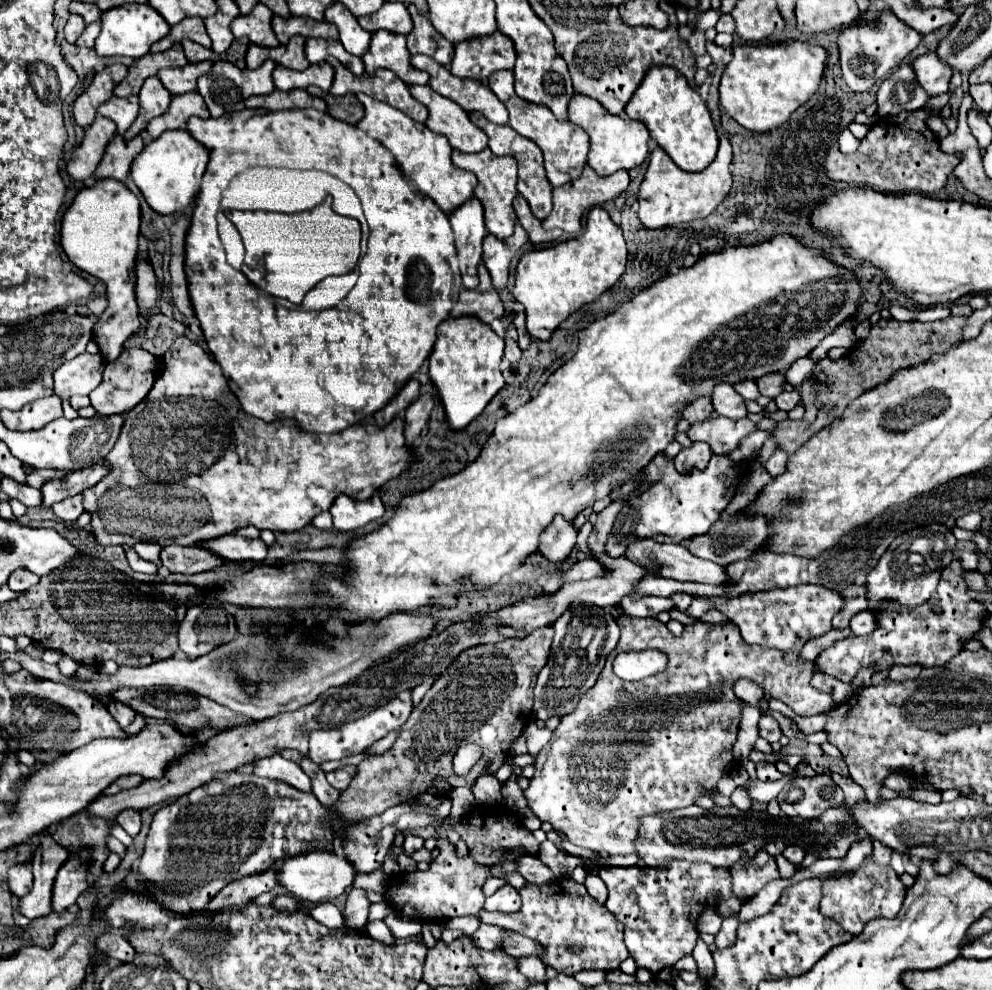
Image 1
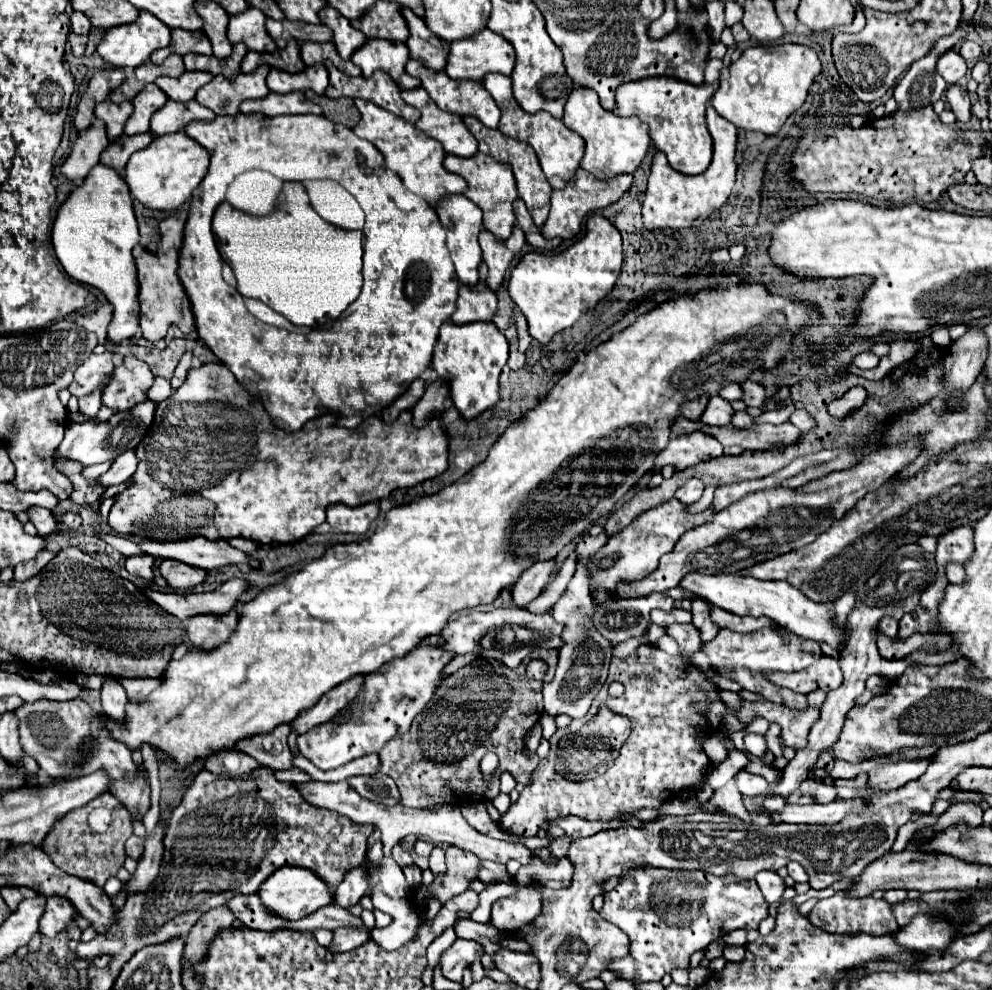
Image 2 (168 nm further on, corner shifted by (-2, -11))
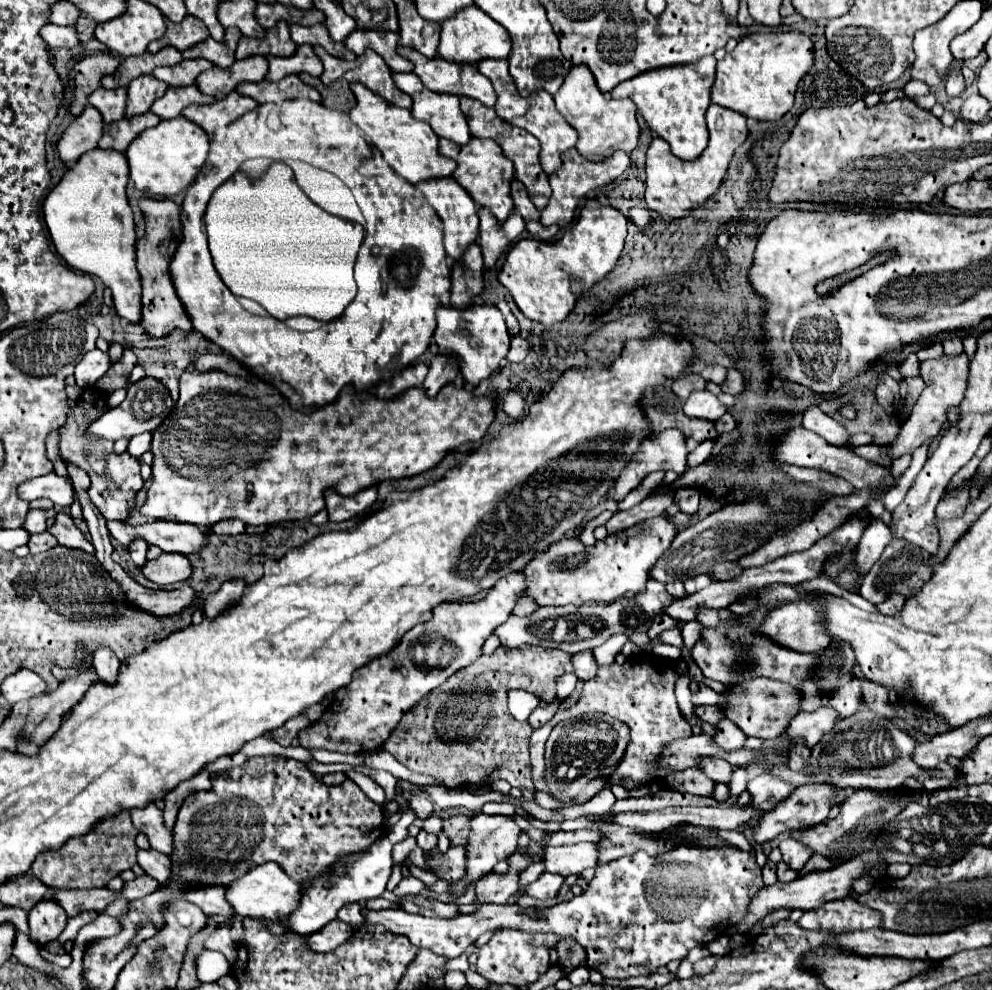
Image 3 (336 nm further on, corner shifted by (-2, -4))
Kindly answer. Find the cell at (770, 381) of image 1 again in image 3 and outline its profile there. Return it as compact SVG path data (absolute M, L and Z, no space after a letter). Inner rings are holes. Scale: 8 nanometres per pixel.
M731 368L731 370L729 370L729 374L727 374L727 380L725 380L725 384L723 384L721 388L723 388L723 392L725 392L725 394L737 396L737 394L741 394L741 392L745 390L745 386L747 386L747 382L745 382L743 374L741 374L739 370Z

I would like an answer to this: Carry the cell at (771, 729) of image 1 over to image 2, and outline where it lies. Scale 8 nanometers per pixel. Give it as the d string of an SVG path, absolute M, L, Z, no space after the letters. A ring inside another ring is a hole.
M747 733L745 735L745 751L755 755L755 757L761 757L767 749L767 743L765 743L765 737L763 735L755 735L755 733Z

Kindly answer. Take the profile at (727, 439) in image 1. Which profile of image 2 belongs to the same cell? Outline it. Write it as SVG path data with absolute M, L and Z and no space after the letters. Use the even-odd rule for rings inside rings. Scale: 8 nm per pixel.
M695 431L695 433L671 437L669 445L663 451L659 451L651 471L659 471L665 465L671 465L675 471L683 471L701 461L717 459L719 455L723 455L721 443L701 431Z

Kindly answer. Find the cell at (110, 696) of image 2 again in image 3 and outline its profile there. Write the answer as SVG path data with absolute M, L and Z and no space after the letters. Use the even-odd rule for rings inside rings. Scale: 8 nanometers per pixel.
M99 648L93 654L93 668L95 668L95 674L97 674L99 682L115 684L117 676L119 676L121 662L117 660L117 656L109 648Z

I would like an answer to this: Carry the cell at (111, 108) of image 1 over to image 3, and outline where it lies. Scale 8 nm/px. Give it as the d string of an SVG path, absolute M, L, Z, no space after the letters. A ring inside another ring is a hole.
M97 88L91 92L89 102L101 112L105 124L117 122L125 118L125 108L127 108L127 90L125 88L115 88L115 90L105 90Z

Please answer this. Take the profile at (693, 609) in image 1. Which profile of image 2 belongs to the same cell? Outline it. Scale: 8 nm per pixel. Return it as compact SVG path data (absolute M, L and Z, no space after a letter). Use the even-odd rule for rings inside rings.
M675 625L675 627L667 627L665 629L669 637L673 637L679 645L679 653L689 659L695 651L699 651L701 647L701 639L699 639L699 631L695 629L695 625Z

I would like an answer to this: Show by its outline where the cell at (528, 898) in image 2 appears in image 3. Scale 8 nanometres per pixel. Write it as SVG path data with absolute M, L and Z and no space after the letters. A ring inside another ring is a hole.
M543 872L533 884L527 884L523 888L521 896L531 896L531 898L537 898L537 900L549 900L549 898L557 896L561 884L563 884L563 876Z

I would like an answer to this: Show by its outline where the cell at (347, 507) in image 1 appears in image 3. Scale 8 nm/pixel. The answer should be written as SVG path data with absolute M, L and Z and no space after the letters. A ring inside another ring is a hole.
M367 488L355 496L339 496L337 492L327 492L325 508L331 522L345 522L361 512L365 512L377 500L377 488Z

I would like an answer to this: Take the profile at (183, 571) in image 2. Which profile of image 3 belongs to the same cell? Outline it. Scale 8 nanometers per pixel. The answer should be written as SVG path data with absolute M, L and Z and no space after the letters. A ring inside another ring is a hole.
M161 554L157 560L147 562L143 568L143 574L157 582L159 586L167 586L167 584L175 584L175 582L185 582L191 572L193 566L189 562L187 556L183 554Z

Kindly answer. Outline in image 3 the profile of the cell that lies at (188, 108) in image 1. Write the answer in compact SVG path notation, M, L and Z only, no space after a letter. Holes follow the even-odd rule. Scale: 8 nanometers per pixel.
M195 86L167 88L165 96L155 100L155 104L151 106L151 112L163 120L169 120L169 118L179 118L183 108L191 104L211 104L211 102L215 102L215 98L201 94Z

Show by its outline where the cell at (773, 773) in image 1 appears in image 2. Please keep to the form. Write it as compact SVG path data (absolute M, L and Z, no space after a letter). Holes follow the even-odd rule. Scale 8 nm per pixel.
M739 771L737 775L735 775L735 779L737 779L737 789L739 789L739 793L741 795L745 795L745 797L765 797L767 793L769 793L769 783L763 779L763 777L759 777L759 775L751 775L751 773L747 773L747 771Z

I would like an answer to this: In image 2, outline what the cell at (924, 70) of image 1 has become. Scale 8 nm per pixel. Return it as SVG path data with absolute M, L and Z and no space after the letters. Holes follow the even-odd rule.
M951 49L951 51L947 51L947 53L937 61L937 73L941 73L941 77L947 81L947 85L961 83L961 79L963 79L965 73L967 73L965 59Z

